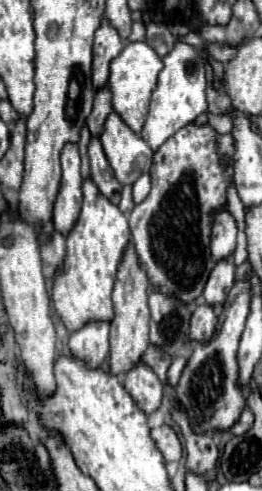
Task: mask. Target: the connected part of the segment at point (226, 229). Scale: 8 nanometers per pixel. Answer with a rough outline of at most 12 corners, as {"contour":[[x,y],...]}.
{"contour":[[227,209],[215,215],[211,255],[229,259],[235,251],[237,225]]}

